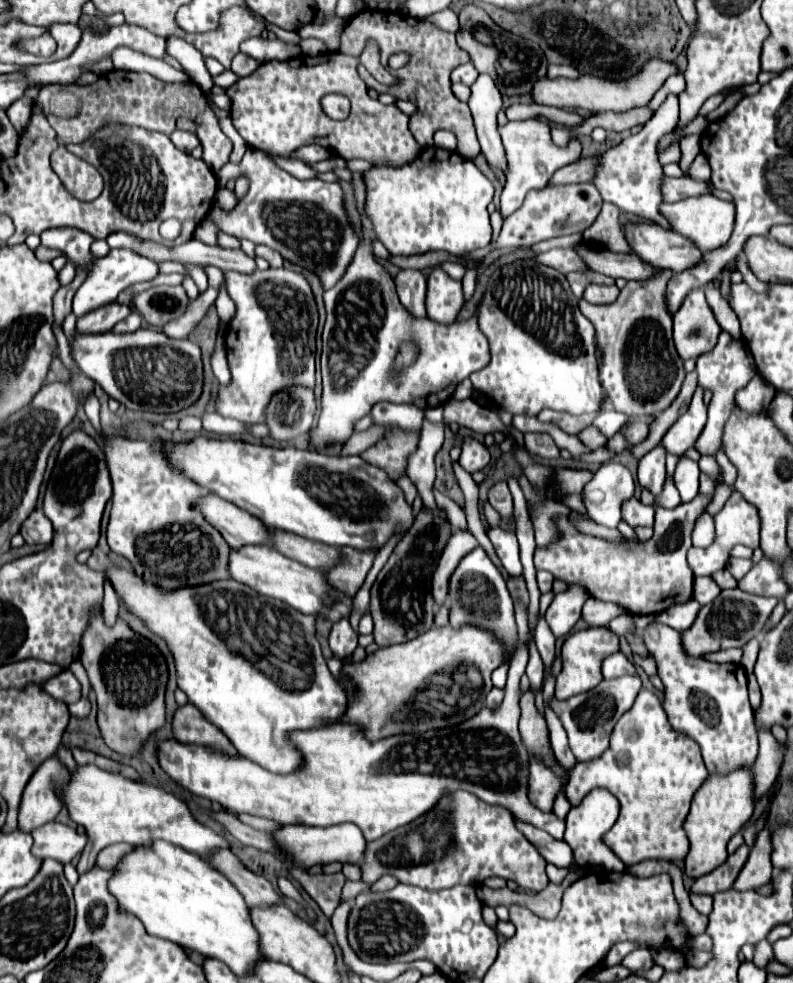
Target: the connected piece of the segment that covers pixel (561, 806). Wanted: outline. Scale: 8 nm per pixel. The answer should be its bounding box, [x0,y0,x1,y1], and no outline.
[554,792,570,818]

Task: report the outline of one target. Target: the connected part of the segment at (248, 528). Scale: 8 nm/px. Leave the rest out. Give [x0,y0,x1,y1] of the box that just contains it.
[192,494,272,548]

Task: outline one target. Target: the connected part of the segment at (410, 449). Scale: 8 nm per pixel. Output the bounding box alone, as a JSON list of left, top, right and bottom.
[360,402,424,482]

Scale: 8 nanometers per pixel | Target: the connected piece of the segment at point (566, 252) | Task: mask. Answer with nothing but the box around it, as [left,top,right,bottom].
[534,248,588,274]

